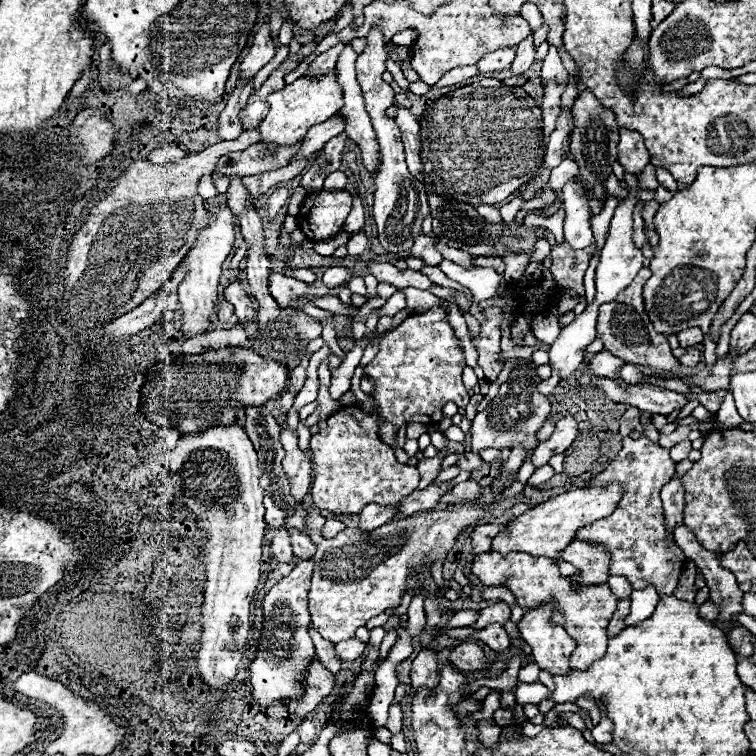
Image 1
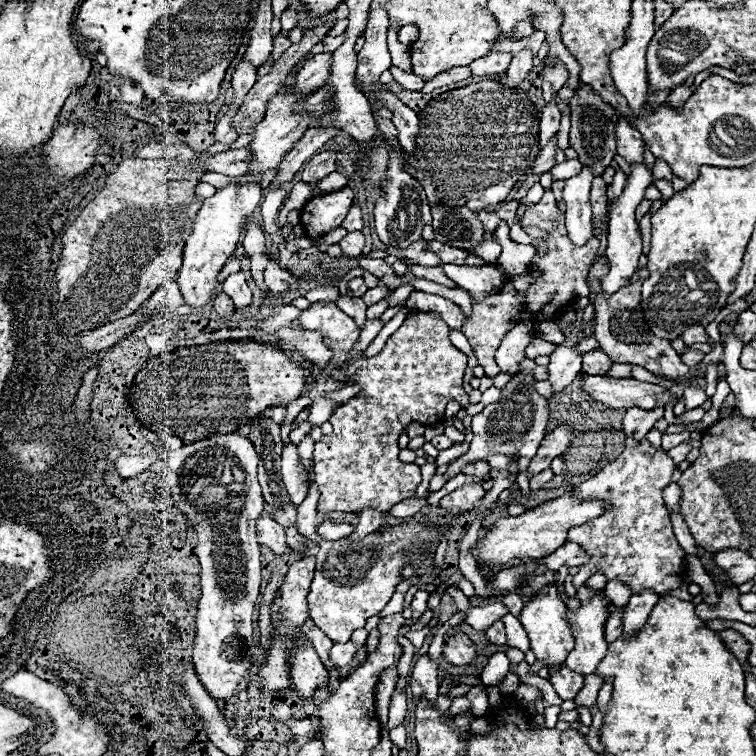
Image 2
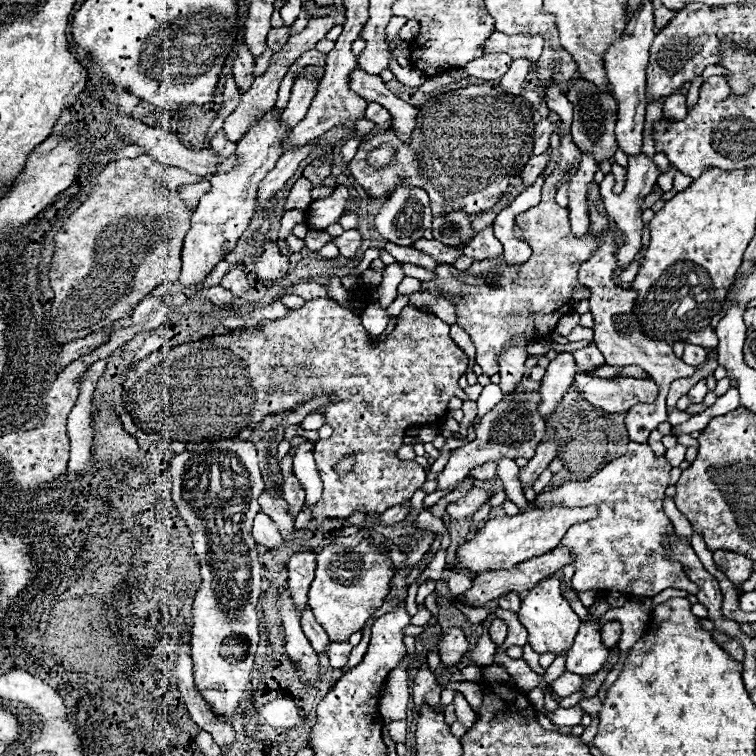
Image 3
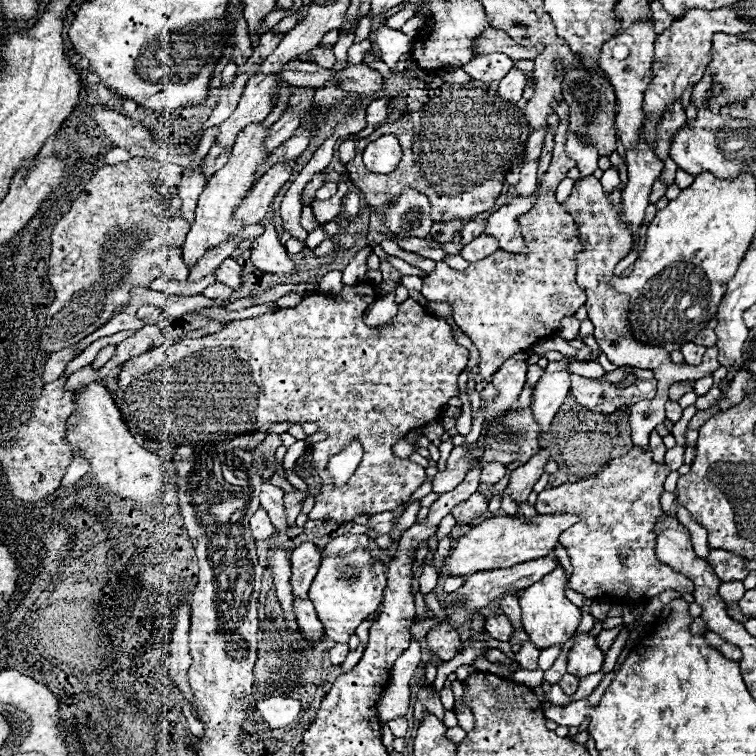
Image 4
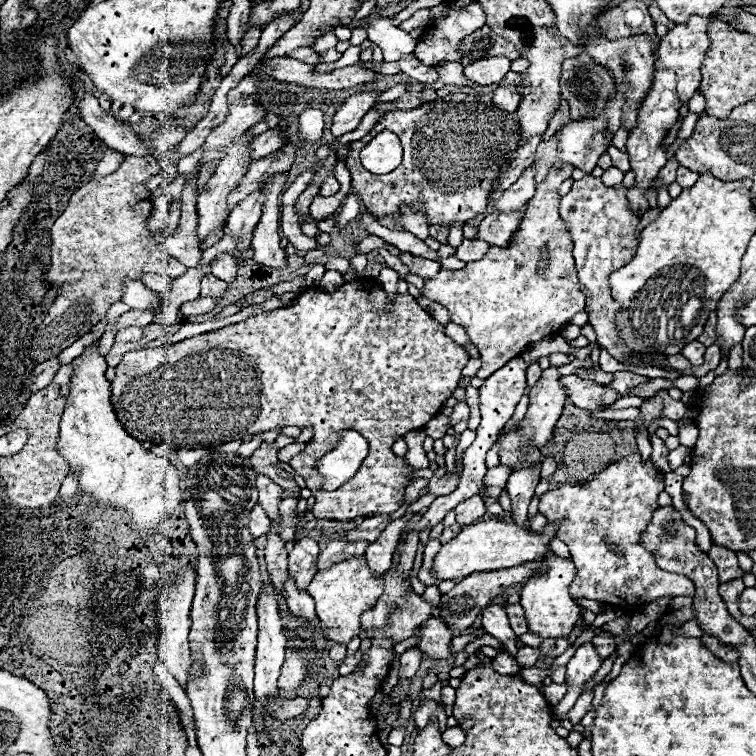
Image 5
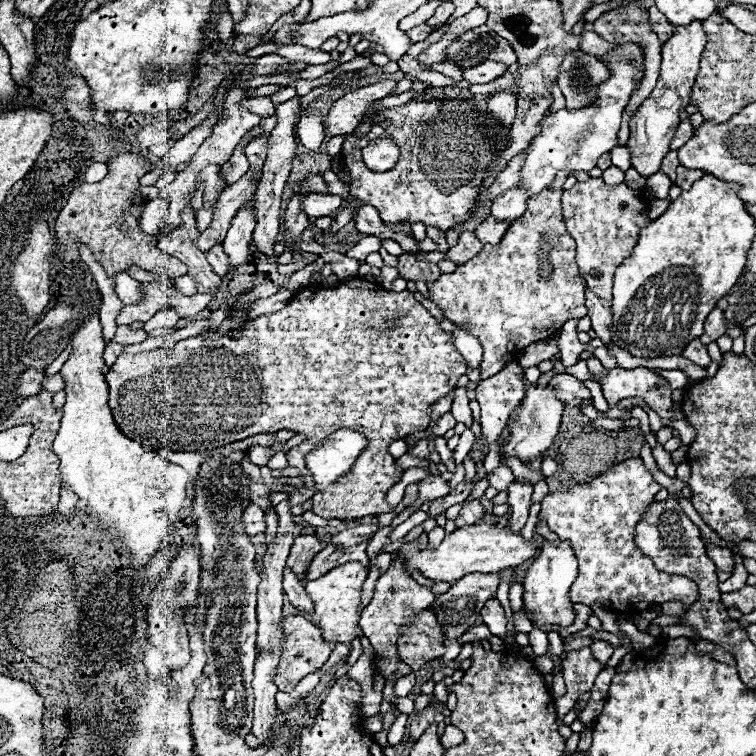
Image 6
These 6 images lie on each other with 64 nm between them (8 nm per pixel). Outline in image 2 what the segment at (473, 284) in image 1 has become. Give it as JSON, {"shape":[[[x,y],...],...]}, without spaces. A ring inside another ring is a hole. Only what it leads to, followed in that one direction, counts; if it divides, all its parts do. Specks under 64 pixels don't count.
{"shape":[[[442,264],[446,276],[454,280],[460,288],[468,290],[474,300],[482,300],[492,292],[500,290],[504,284],[504,270],[498,264],[492,266],[452,266]]]}

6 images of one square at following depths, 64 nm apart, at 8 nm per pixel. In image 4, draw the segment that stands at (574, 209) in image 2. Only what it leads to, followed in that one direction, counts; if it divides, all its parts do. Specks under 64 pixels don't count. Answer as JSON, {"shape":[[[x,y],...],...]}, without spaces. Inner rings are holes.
{"shape":[[[568,132],[566,136],[566,150],[568,150],[568,156],[572,160],[576,160],[576,166],[580,170],[580,178],[586,178],[586,176],[592,176],[594,170],[598,168],[598,150],[594,146],[584,146],[584,142]]]}

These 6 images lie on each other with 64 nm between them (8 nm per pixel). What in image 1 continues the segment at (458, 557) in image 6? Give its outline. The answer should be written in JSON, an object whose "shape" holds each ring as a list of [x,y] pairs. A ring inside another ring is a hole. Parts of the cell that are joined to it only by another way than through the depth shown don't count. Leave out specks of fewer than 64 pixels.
{"shape":[[[616,482],[604,484],[600,488],[578,488],[558,494],[556,498],[550,498],[514,518],[512,524],[500,530],[500,534],[492,540],[492,550],[500,552],[502,556],[506,556],[508,552],[526,552],[532,556],[556,558],[576,538],[576,528],[584,528],[584,524],[592,524],[596,520],[602,520],[604,516],[610,516],[616,510],[618,500],[620,486]]]}

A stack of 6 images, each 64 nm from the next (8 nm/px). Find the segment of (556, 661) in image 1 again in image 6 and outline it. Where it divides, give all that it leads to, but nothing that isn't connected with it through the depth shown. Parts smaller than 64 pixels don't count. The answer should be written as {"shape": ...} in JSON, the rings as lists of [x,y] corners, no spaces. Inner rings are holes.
{"shape":[[[548,540],[542,542],[540,554],[534,558],[524,576],[524,608],[532,612],[532,624],[542,632],[560,632],[558,628],[566,628],[574,624],[574,604],[568,598],[568,590],[578,576],[578,564],[574,552],[568,542],[560,542],[558,546]],[[558,626],[558,628],[556,628]]]}

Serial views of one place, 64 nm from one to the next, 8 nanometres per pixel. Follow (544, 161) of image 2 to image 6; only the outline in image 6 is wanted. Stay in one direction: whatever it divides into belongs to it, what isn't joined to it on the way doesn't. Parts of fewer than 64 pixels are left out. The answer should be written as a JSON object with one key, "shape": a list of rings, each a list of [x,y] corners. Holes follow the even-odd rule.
{"shape":[[[514,186],[492,200],[492,216],[496,220],[516,220],[524,214],[528,198],[528,192],[524,192],[520,186]]]}

